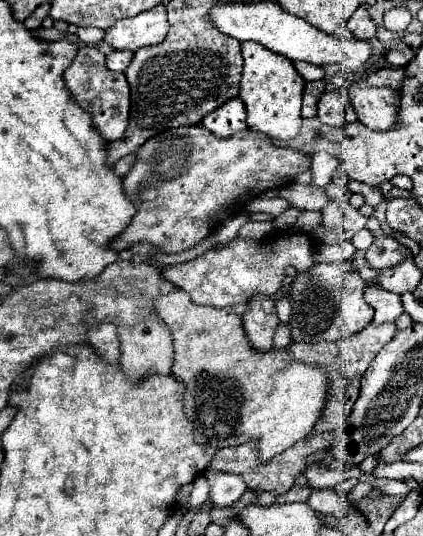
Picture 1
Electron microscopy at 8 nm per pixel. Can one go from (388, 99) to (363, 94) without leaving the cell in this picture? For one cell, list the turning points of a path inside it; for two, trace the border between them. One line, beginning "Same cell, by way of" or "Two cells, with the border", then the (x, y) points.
Same cell, by way of (387, 95)

